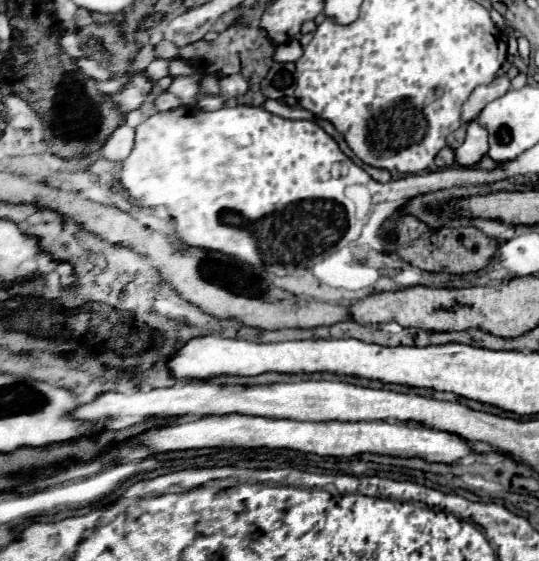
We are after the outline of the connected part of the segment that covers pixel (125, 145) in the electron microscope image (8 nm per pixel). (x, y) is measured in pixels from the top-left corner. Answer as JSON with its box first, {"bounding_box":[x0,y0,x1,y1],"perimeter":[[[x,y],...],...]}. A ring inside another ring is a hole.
{"bounding_box":[102,125,136,161],"perimeter":[[[122,125],[108,137],[106,145],[102,147],[102,153],[110,161],[124,161],[134,149],[134,137],[136,137],[136,131],[128,125]]]}

